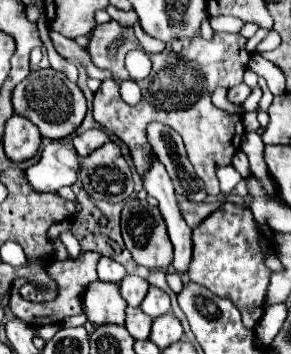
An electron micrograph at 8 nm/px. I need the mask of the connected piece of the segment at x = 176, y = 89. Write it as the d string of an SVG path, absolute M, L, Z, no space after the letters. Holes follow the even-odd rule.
M114 20L106 24L98 24L92 32L92 40L88 44L88 52L92 54L92 60L100 68L108 68L112 72L110 80L104 80L100 88L94 92L92 102L92 114L94 120L110 130L120 142L124 142L130 150L130 156L134 160L134 166L138 174L142 174L148 166L150 156L150 144L146 140L146 124L148 122L162 122L174 130L180 132L186 144L188 158L196 170L196 174L202 178L208 196L220 196L220 186L216 178L216 170L220 166L230 164L234 152L240 146L240 138L244 134L242 118L238 114L228 114L212 104L210 94L218 86L236 86L242 82L242 74L248 66L250 54L246 52L246 38L242 34L226 34L226 32L214 32L212 40L206 40L202 36L190 38L190 46L176 54L174 50L162 50L158 54L150 54L152 58L152 72L148 78L140 80L138 86L142 88L142 100L136 106L130 106L120 96L120 84L118 80L128 80L128 72L124 68L124 56L134 50L142 48L138 38L134 36L132 28L126 28ZM114 34L124 34L126 44L118 50L114 58L106 58L108 44L114 40Z

